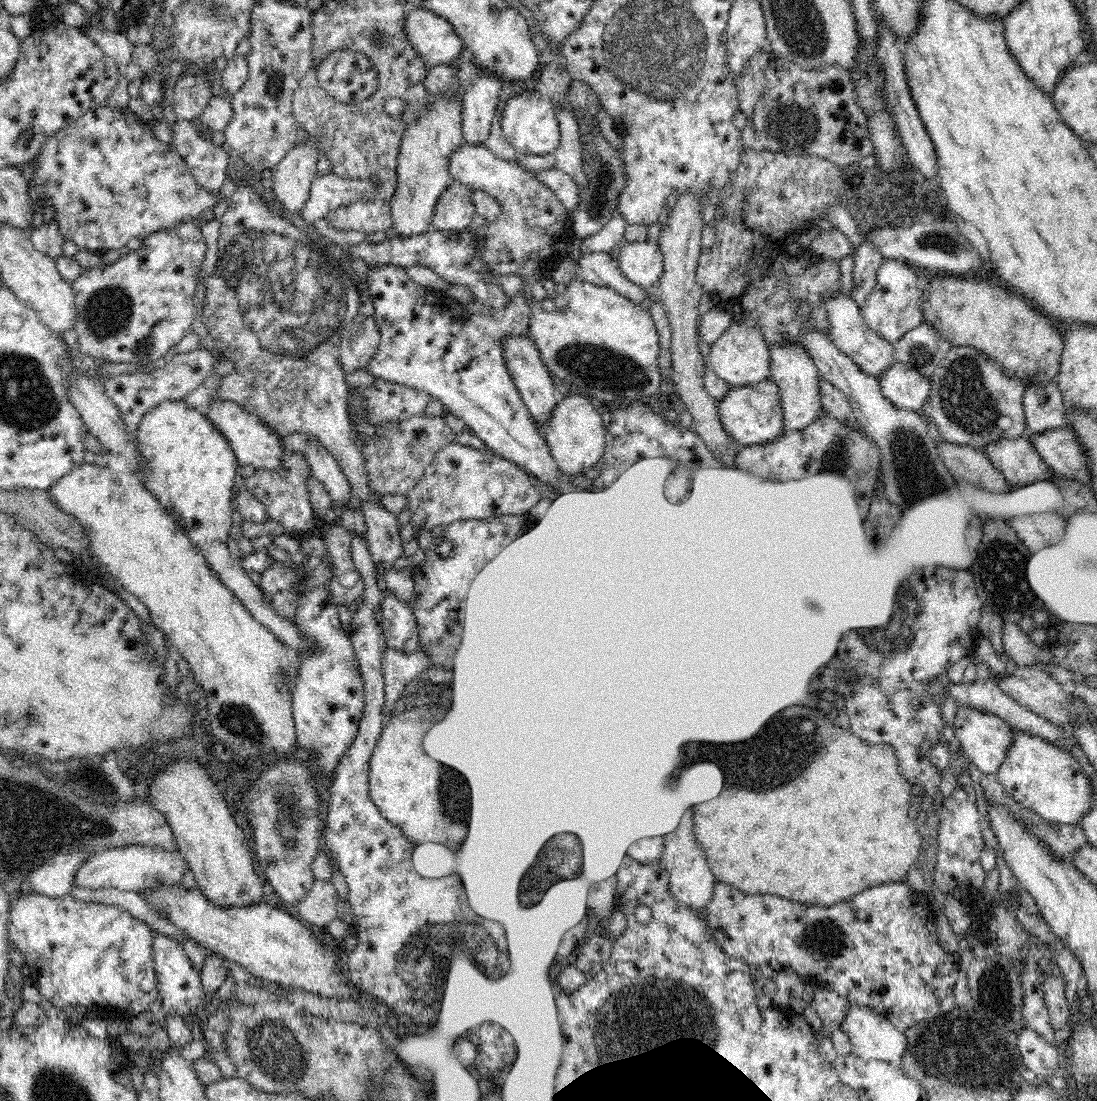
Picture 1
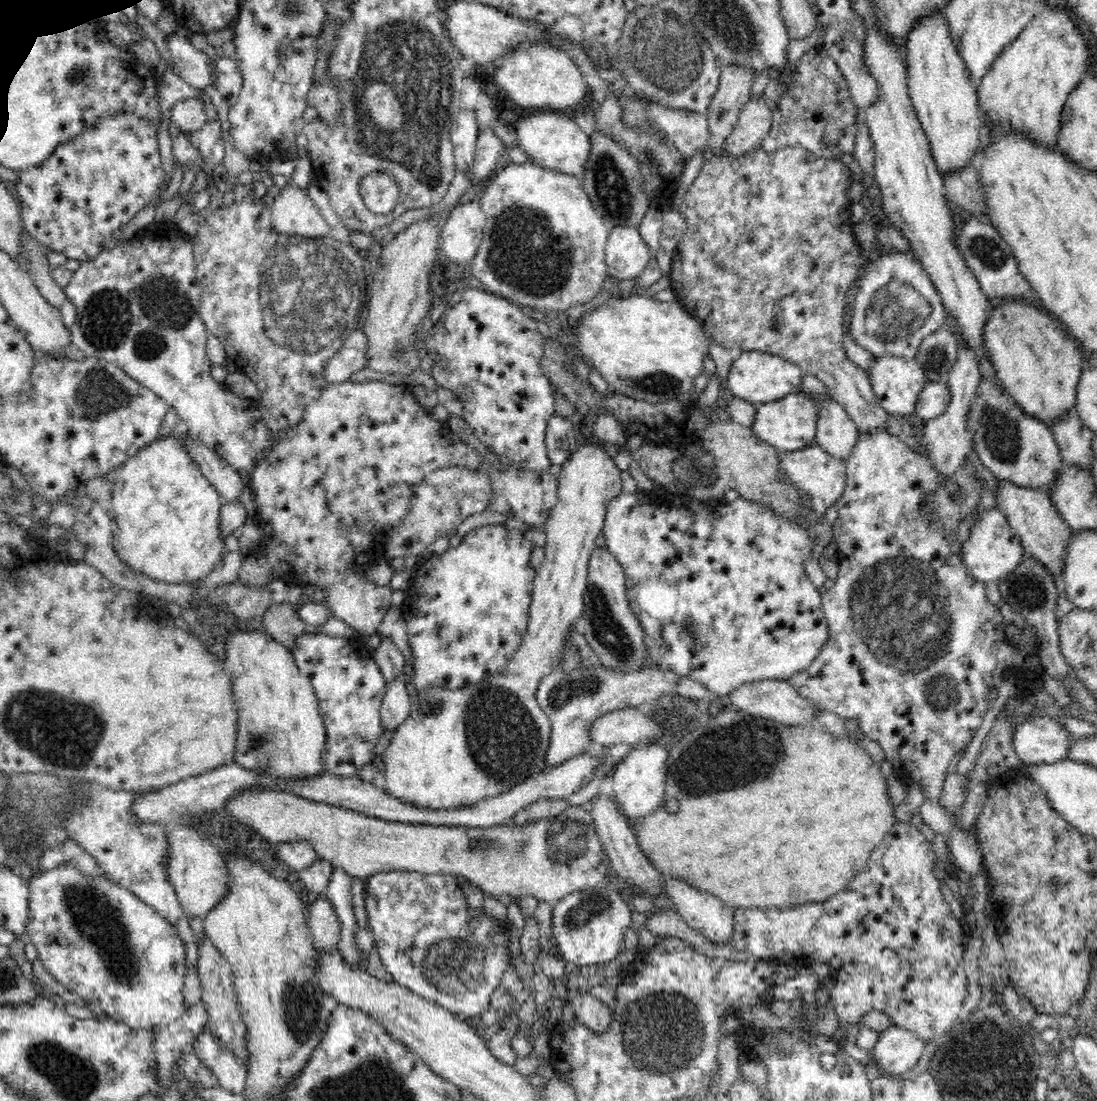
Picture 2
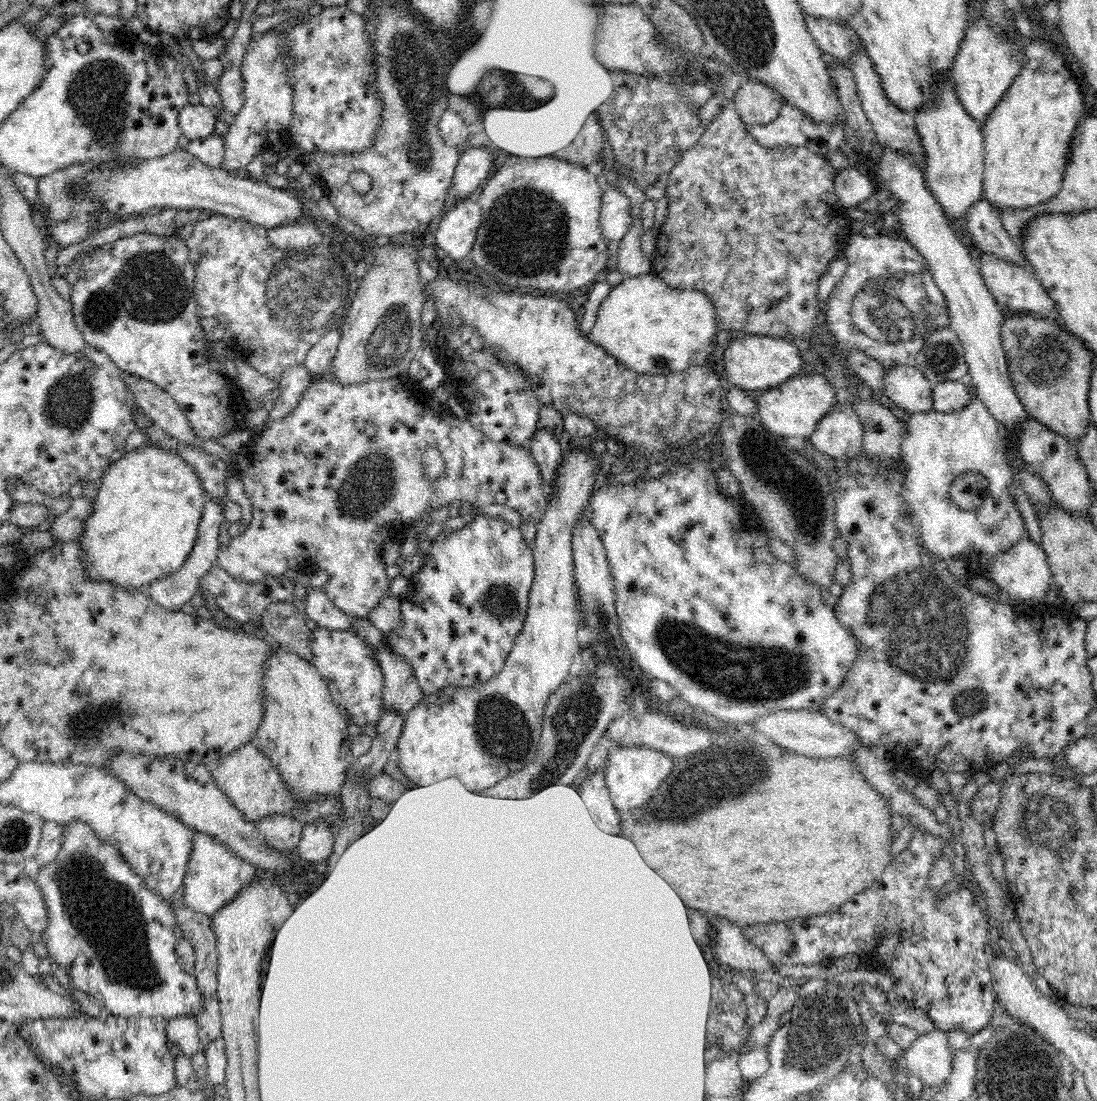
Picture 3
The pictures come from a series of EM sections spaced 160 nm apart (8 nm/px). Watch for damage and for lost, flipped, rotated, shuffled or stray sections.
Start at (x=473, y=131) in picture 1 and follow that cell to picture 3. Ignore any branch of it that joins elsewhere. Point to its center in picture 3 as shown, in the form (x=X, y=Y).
(x=474, y=168)

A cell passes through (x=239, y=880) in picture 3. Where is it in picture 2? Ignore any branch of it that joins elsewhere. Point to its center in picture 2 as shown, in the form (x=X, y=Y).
(x=196, y=869)

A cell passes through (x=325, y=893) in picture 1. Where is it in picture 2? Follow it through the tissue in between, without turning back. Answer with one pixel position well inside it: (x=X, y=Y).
(x=324, y=923)

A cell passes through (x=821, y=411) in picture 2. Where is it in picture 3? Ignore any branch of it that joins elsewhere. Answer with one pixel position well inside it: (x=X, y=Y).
(x=840, y=433)

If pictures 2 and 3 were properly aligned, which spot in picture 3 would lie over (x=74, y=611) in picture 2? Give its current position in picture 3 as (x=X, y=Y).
(x=78, y=599)

